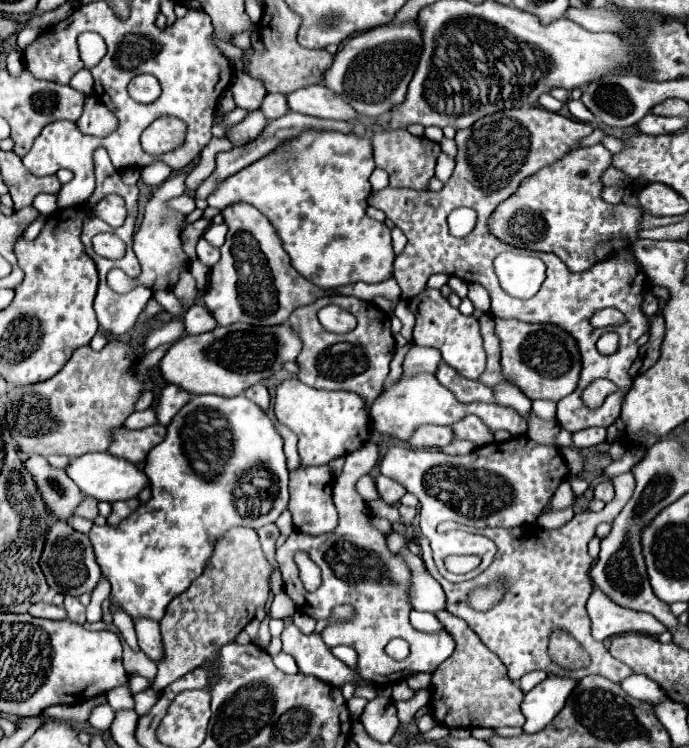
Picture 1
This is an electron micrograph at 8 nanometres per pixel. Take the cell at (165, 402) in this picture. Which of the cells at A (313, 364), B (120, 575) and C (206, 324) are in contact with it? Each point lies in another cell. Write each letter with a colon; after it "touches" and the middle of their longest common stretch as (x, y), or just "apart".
A: apart
B: touches (180, 410)
C: apart

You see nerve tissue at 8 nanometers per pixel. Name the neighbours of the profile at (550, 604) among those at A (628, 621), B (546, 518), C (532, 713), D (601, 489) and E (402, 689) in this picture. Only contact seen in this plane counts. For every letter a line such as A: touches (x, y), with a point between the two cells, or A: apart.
A: touches (590, 618)
B: touches (556, 528)
C: touches (562, 676)
D: touches (614, 492)
E: apart

